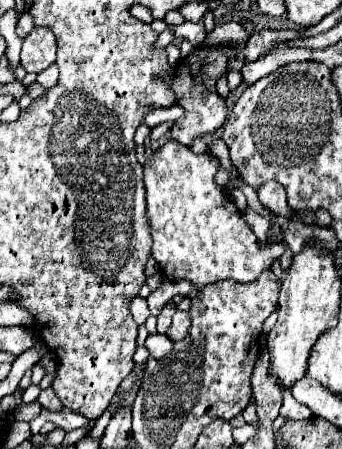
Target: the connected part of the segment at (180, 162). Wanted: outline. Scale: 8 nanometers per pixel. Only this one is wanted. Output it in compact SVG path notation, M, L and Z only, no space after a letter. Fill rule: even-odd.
M165 142L161 150L155 154L151 164L145 164L145 190L147 190L147 216L151 220L151 236L153 248L151 256L157 260L159 268L167 278L173 280L191 280L197 284L197 290L211 282L219 280L235 280L239 284L253 282L261 272L269 270L273 260L279 258L285 250L289 250L287 242L269 244L269 248L261 248L252 229L243 220L243 214L231 202L231 196L225 188L217 186L215 174L219 172L221 162L215 154L203 152L193 154L187 146L179 142Z

